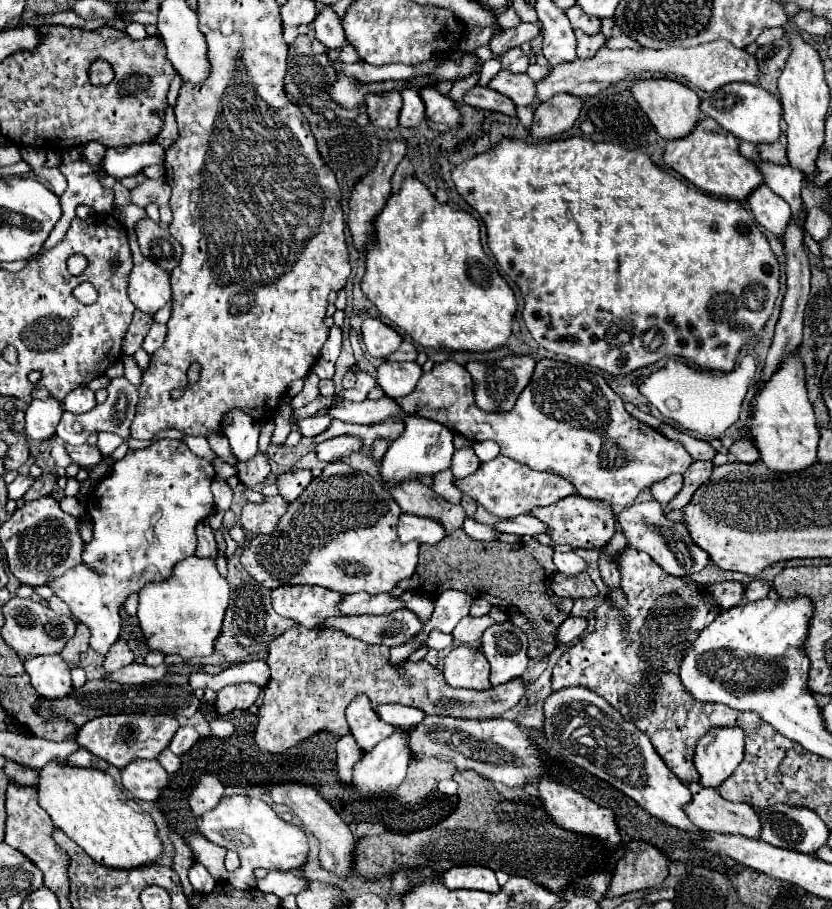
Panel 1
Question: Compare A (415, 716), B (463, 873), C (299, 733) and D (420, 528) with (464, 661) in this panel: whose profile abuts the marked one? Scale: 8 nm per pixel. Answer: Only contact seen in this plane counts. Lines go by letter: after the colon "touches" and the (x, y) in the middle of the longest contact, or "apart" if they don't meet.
A: apart
B: apart
C: touches (462, 688)
D: apart

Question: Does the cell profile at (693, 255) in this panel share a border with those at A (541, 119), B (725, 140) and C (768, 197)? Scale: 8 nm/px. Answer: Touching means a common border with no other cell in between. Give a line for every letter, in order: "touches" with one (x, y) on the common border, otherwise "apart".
A: touches (545, 140)
B: touches (713, 194)
C: touches (753, 216)

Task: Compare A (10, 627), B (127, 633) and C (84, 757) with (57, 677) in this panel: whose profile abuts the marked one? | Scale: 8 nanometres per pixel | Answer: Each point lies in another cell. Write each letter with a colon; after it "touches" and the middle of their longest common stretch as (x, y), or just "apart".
A: touches (41, 654)
B: apart
C: apart

